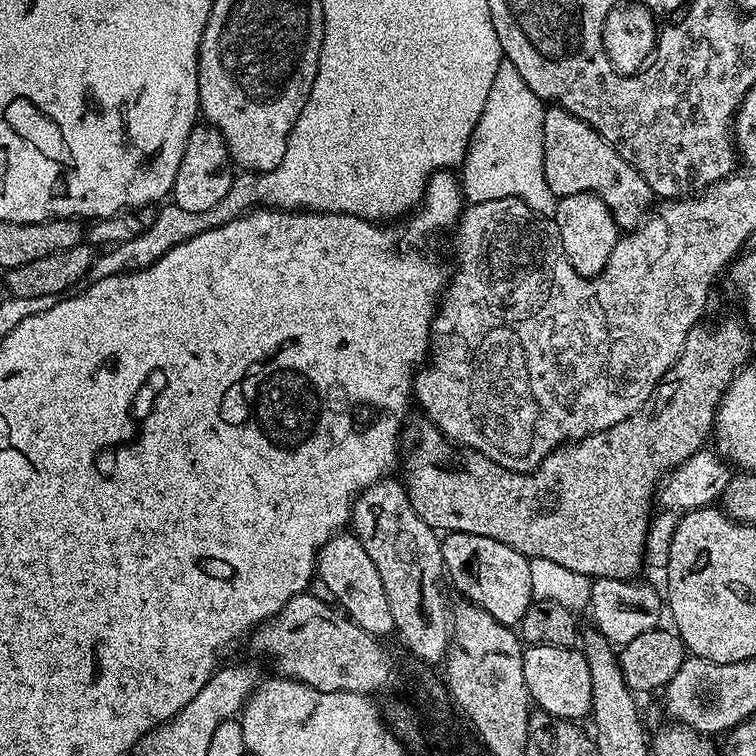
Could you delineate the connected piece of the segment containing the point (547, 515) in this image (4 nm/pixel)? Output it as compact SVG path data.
M732 316L718 321L717 324L707 324L707 322L695 324L690 330L690 334L686 334L686 342L682 346L674 366L670 366L670 370L666 370L666 374L658 381L656 388L650 394L650 398L646 398L646 402L642 402L642 406L638 406L638 410L634 414L630 414L630 418L626 418L606 430L590 434L581 440L561 444L533 472L506 470L502 466L498 466L498 462L486 458L480 452L461 450L447 436L438 431L435 424L423 422L424 424L418 425L413 430L412 445L408 448L408 457L405 460L403 457L402 460L402 468L404 464L402 483L408 490L410 506L414 506L414 514L418 514L418 518L422 518L422 522L426 522L426 526L436 529L437 533L465 532L466 534L489 536L506 546L510 546L514 550L518 550L523 556L528 557L529 560L547 558L550 562L558 562L558 566L566 566L566 570L574 570L576 574L582 574L589 578L597 580L632 580L639 577L636 575L639 574L640 567L643 569L646 564L644 547L648 537L650 517L654 512L654 497L657 495L658 485L665 474L671 473L682 462L686 462L686 458L690 458L694 453L701 451L705 447L704 439L707 436L709 439L713 435L716 422L716 408L720 405L724 391L728 389L730 382L736 377L737 372L745 364L749 363L751 356L748 355L752 352L751 335L753 336L753 333L746 327L743 319L736 317L735 320Z

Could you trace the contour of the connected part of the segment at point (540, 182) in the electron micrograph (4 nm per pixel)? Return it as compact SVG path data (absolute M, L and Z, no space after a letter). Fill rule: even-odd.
M501 61L468 153L460 165L461 193L467 203L517 196L540 216L553 217L557 197L545 178L545 103L522 80L512 63Z

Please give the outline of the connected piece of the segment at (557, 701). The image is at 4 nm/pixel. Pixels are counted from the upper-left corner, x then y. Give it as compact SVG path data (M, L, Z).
M558 646L525 647L522 674L531 703L539 711L556 716L559 720L580 722L592 711L592 687L590 686L590 666L583 651L576 648Z

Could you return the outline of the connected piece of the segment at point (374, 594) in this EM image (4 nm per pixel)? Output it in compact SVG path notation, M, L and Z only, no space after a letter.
M348 530L341 531L320 547L316 554L316 576L324 583L325 590L329 592L327 595L339 605L343 615L366 630L369 636L385 638L393 635L394 618L390 618L390 602L386 602L382 577L355 534Z

